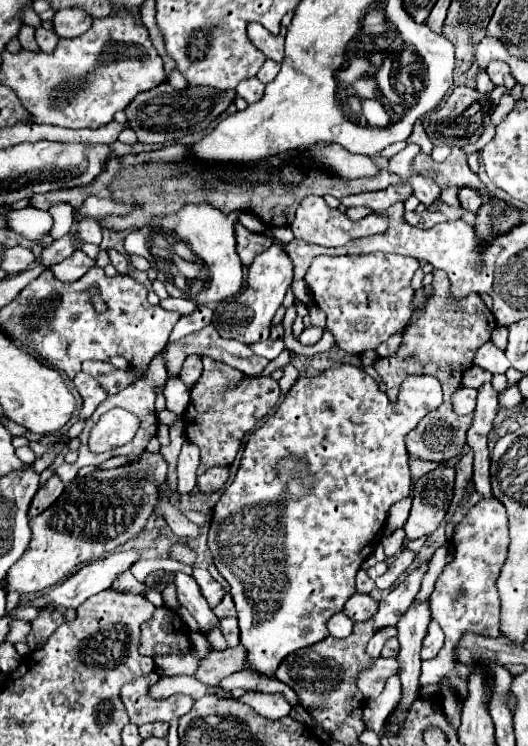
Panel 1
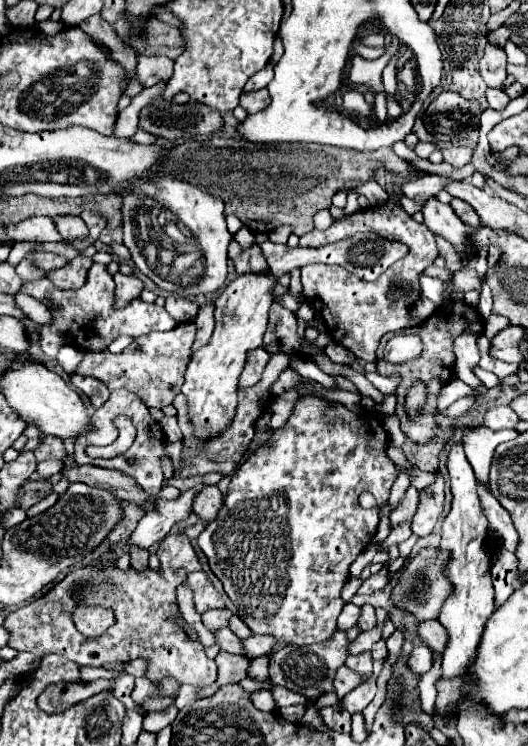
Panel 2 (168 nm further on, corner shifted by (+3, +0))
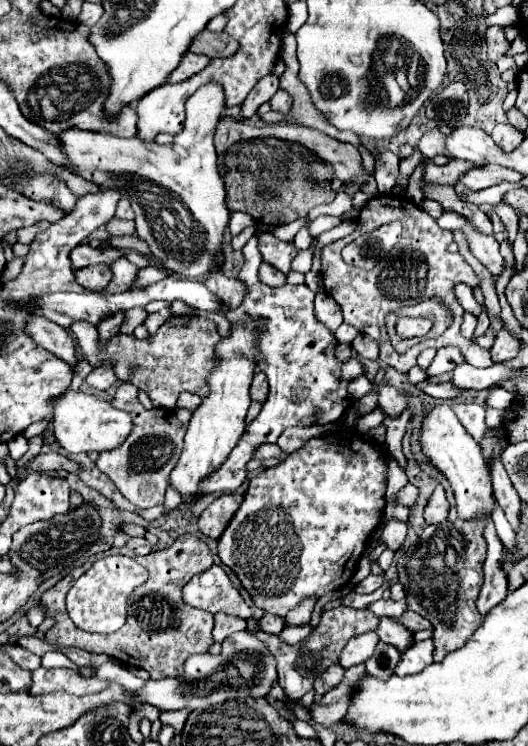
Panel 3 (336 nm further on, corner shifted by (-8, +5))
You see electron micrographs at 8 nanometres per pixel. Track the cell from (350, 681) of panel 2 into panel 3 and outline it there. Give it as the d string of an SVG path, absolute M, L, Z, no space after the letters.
M330 665L318 679L316 679L316 685L314 685L314 691L316 695L324 695L326 691L330 691L332 687L336 687L344 677L344 669L340 665Z

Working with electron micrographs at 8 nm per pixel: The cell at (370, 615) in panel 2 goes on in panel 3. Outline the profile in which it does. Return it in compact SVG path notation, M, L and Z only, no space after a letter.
M382 617L380 619L380 625L376 629L376 635L380 637L382 643L388 643L388 645L394 645L398 651L406 651L410 645L412 645L412 637L414 633L408 631L402 623L390 619L390 617Z

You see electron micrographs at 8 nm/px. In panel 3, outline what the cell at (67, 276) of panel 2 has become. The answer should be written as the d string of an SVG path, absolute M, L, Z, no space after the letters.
M92 265L76 271L78 285L90 291L104 291L110 279L112 279L112 271L106 265Z

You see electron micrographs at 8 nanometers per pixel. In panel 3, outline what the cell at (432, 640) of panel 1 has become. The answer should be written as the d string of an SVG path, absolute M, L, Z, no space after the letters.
M430 639L414 643L400 659L400 663L396 665L396 675L404 677L404 675L412 675L412 673L420 673L424 667L428 667L434 659L432 659L432 651L434 651L434 643Z

